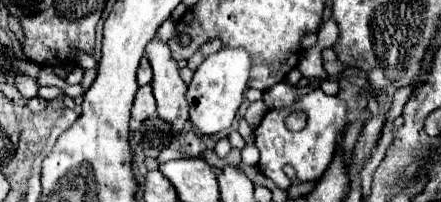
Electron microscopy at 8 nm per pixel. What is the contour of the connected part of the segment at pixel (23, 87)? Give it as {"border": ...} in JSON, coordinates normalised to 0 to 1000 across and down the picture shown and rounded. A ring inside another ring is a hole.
{"border":[[[36,396],[36,436],[54,485],[77,485],[86,465],[86,406],[77,396]]]}

